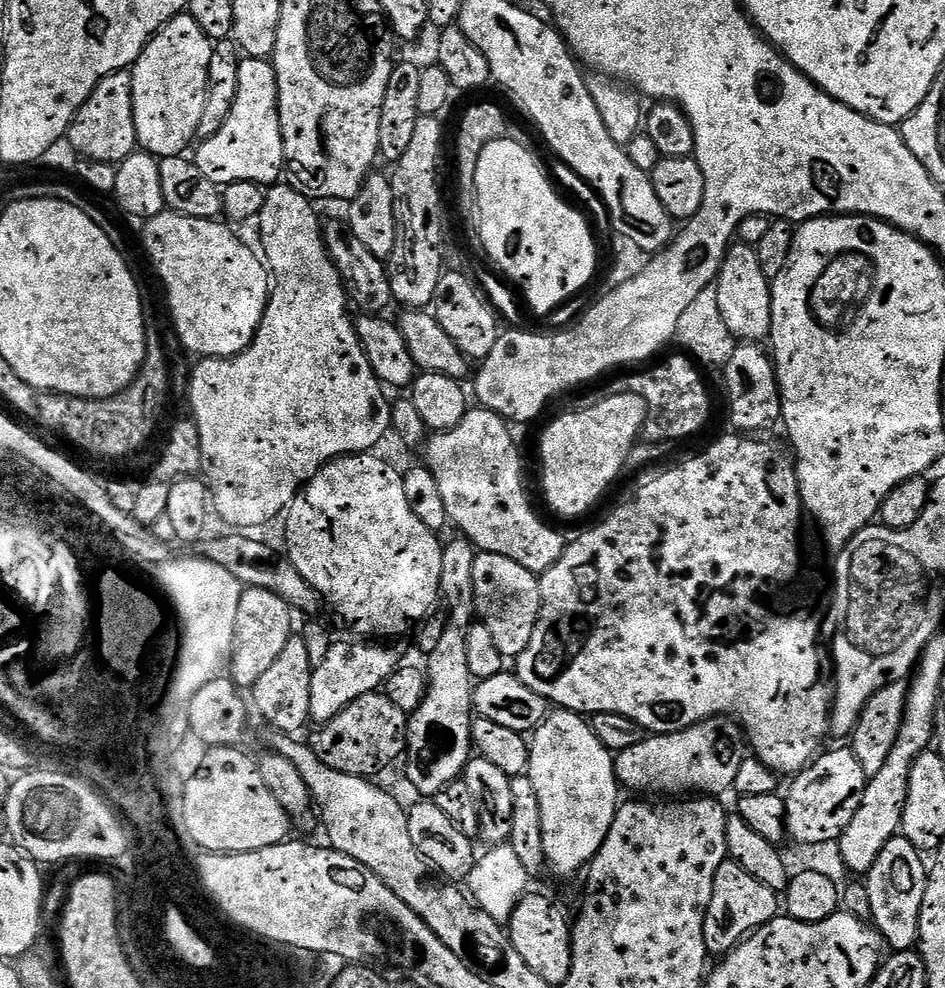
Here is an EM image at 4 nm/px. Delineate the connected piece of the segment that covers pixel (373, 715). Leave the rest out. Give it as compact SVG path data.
M377 690L350 702L333 720L317 727L310 746L317 758L331 769L372 778L379 768L403 757L408 743L408 717L409 713L400 710L383 691Z

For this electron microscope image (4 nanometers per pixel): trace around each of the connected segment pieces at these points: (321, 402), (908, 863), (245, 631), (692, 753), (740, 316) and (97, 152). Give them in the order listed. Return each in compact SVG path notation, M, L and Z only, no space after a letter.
M284 182L277 183L269 187L264 193L264 205L258 217L260 224L260 244L264 247L262 251L266 267L274 281L268 297L268 305L264 311L262 322L256 331L256 337L245 352L240 352L237 356L221 356L213 359L212 372L196 372L192 376L192 412L191 419L196 421L198 434L202 438L202 469L203 479L206 481L210 493L210 504L216 512L229 524L232 530L254 530L259 524L268 524L276 515L287 509L292 503L292 499L297 496L301 488L320 471L326 464L341 456L353 454L368 454L372 448L384 435L389 435L392 427L392 405L389 397L384 397L386 393L385 385L372 373L370 362L358 342L358 334L353 317L348 317L350 301L348 293L344 291L344 279L340 276L340 271L334 266L330 258L328 248L324 244L324 230L322 219L316 213L317 205L309 197L305 196L299 187L287 188Z
M903 836L886 844L866 874L865 885L872 906L873 925L893 951L911 951L919 941L922 899L928 885L928 866L923 855Z
M245 587L238 606L235 644L232 648L230 679L237 688L250 690L266 674L266 669L286 650L286 642L292 639L294 609L270 590Z
M713 718L704 720L700 724L696 724L692 728L687 728L681 732L665 732L663 734L652 734L645 738L642 742L638 742L638 746L630 746L626 750L615 753L614 759L616 761L616 778L617 781L625 789L633 788L633 793L636 794L652 794L648 792L668 792L664 794L720 794L716 792L724 792L727 788L731 789L738 778L738 766L742 766L746 755L746 737L739 724L731 718Z
M733 243L724 253L724 264L714 285L718 294L718 310L722 310L722 318L726 326L730 326L730 334L740 342L764 342L772 334L772 285L762 274L762 266L758 263L758 254L751 244Z
M131 71L115 72L102 78L102 82L98 82L98 86L92 92L92 97L81 106L78 114L72 120L66 140L67 143L72 143L73 150L80 152L76 154L79 154L83 159L101 160L115 165L119 165L120 161L126 159L131 152L137 151Z

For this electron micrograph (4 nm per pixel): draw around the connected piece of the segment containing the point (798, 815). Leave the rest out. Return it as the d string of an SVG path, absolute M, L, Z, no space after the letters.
M851 747L836 748L833 752L825 751L817 755L816 759L795 777L796 780L786 791L784 810L786 813L786 832L789 837L793 836L797 845L814 844L839 840L840 836L850 826L858 806L862 806L862 794L868 785L866 770L862 770L862 762L852 753Z

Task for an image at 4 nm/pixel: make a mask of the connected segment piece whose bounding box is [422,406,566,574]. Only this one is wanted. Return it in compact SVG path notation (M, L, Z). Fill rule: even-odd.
M469 407L468 413L454 426L445 432L432 432L423 445L423 463L434 474L442 502L446 502L446 514L449 521L460 530L459 535L472 543L472 547L490 554L502 554L526 570L543 574L550 566L558 562L566 547L563 540L548 524L543 524L536 517L528 496L524 493L524 476L520 473L520 452L516 449L516 440L512 437L509 421L489 408Z

